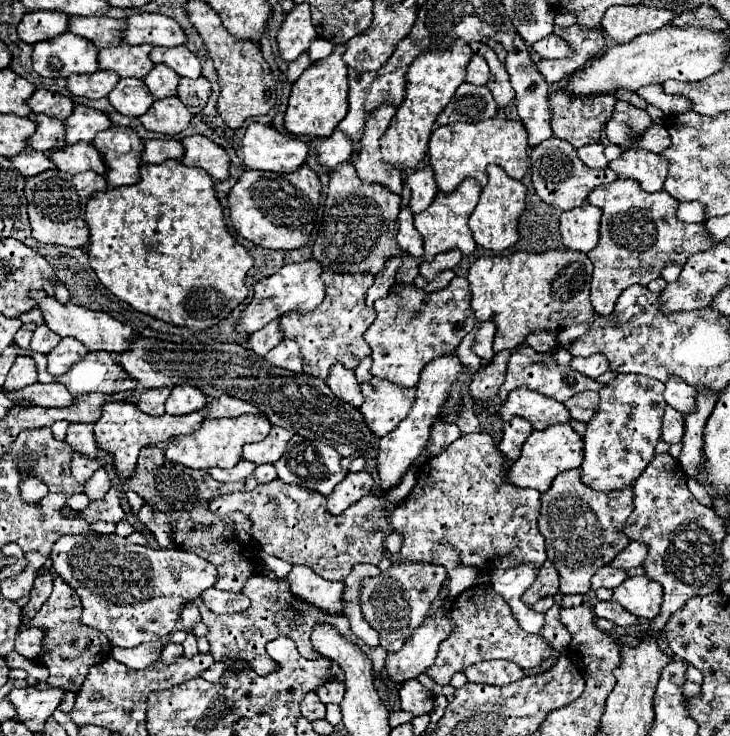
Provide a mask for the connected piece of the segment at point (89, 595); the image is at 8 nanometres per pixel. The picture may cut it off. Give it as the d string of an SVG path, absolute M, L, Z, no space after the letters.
M118 534L62 536L52 548L52 562L54 570L82 600L82 624L104 632L120 648L168 636L180 618L182 604L212 588L218 578L216 568L192 552L136 546Z

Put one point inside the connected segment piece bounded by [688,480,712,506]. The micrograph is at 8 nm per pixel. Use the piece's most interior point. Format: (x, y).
(698, 491)

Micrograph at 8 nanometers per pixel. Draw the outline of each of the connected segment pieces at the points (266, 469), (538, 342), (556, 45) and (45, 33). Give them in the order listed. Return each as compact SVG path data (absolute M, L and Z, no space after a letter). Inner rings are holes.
M260 464L260 466L256 466L254 478L258 480L258 484L268 484L268 482L272 482L272 480L276 478L276 468L274 468L274 464Z
M538 332L538 334L530 334L530 338L526 338L526 344L532 346L536 352L548 352L552 348L558 346L556 342L556 332Z
M554 34L538 40L532 48L540 54L540 58L566 58L566 56L574 54L574 48L566 40L558 38Z
M28 12L18 24L18 38L26 44L50 40L68 30L68 16L62 12Z

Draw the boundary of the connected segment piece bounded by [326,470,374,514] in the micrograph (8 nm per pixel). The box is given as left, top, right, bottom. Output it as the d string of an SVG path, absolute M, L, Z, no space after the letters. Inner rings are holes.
M366 470L356 472L356 474L348 472L346 478L332 490L332 494L326 496L328 512L330 514L340 514L342 510L346 510L354 502L358 502L362 496L370 494L372 486L374 486L374 480Z

